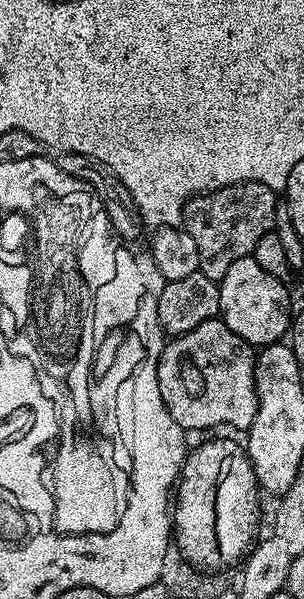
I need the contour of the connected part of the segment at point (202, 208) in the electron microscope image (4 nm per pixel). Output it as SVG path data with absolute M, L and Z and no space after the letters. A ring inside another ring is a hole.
M236 181L192 197L183 206L181 225L197 243L199 272L217 283L237 259L252 256L257 239L275 228L275 197L277 201L276 190L259 181Z

